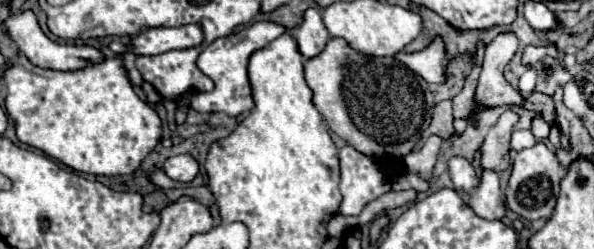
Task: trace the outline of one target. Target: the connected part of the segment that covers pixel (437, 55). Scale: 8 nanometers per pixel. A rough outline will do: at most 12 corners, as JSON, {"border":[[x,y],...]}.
{"border":[[436,37],[418,53],[396,53],[396,59],[426,83],[446,75],[444,43]]}

